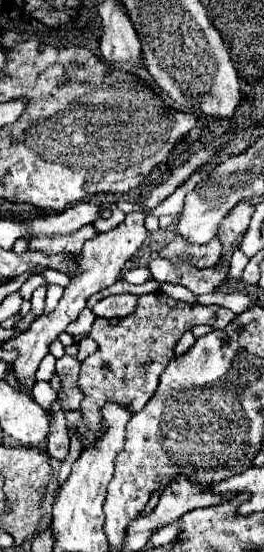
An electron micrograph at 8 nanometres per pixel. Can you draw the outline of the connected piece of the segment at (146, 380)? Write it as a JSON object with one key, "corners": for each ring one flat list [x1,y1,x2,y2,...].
{"corners":[[149,293,141,295,137,301,137,311,125,319,117,327,109,327,107,319,97,317,89,335,97,341,99,349,81,363,79,373,79,389,83,393,83,401,79,405,81,421,77,427,77,437,83,447,91,445,99,433,103,433,103,419,99,409,103,401,119,401,119,405,127,405,131,413,139,413,151,395,157,389,159,375,167,367,173,357,173,347,181,339,181,335,195,325,209,325,213,329,223,329,235,317,231,309,221,305,189,305,177,299,171,299,165,293]]}

